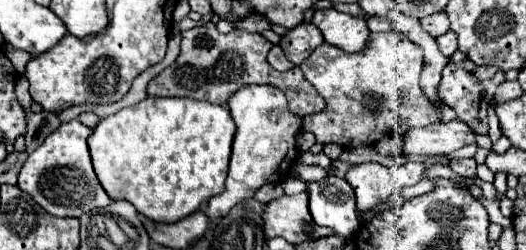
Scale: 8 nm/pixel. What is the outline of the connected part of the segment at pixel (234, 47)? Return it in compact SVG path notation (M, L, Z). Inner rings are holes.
M212 21L198 25L182 33L182 51L178 59L148 83L146 93L150 97L192 97L216 105L226 105L228 97L240 87L250 83L266 83L282 89L290 103L290 111L296 111L296 115L320 113L324 109L320 93L306 81L298 67L286 73L272 69L272 65L266 61L270 47L272 43L258 33L244 33L234 29L232 33L222 35L216 31Z

